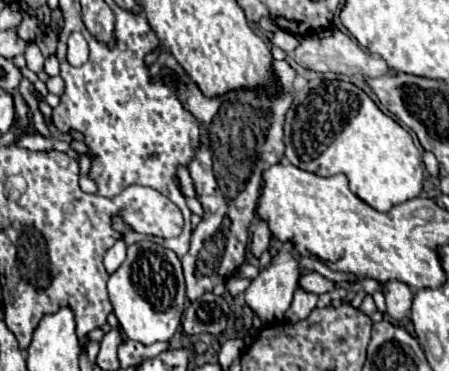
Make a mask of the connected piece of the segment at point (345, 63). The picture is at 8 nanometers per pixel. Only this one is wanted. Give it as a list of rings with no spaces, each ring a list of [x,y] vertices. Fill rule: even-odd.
[[[336,31],[332,37],[324,37],[324,39],[302,39],[300,47],[294,51],[296,63],[312,69],[312,71],[332,71],[332,73],[342,73],[342,75],[362,75],[362,77],[380,77],[384,73],[394,73],[394,69],[390,69],[386,65],[386,61],[378,55],[370,55],[368,51],[364,51],[352,37],[344,35],[342,31]]]

